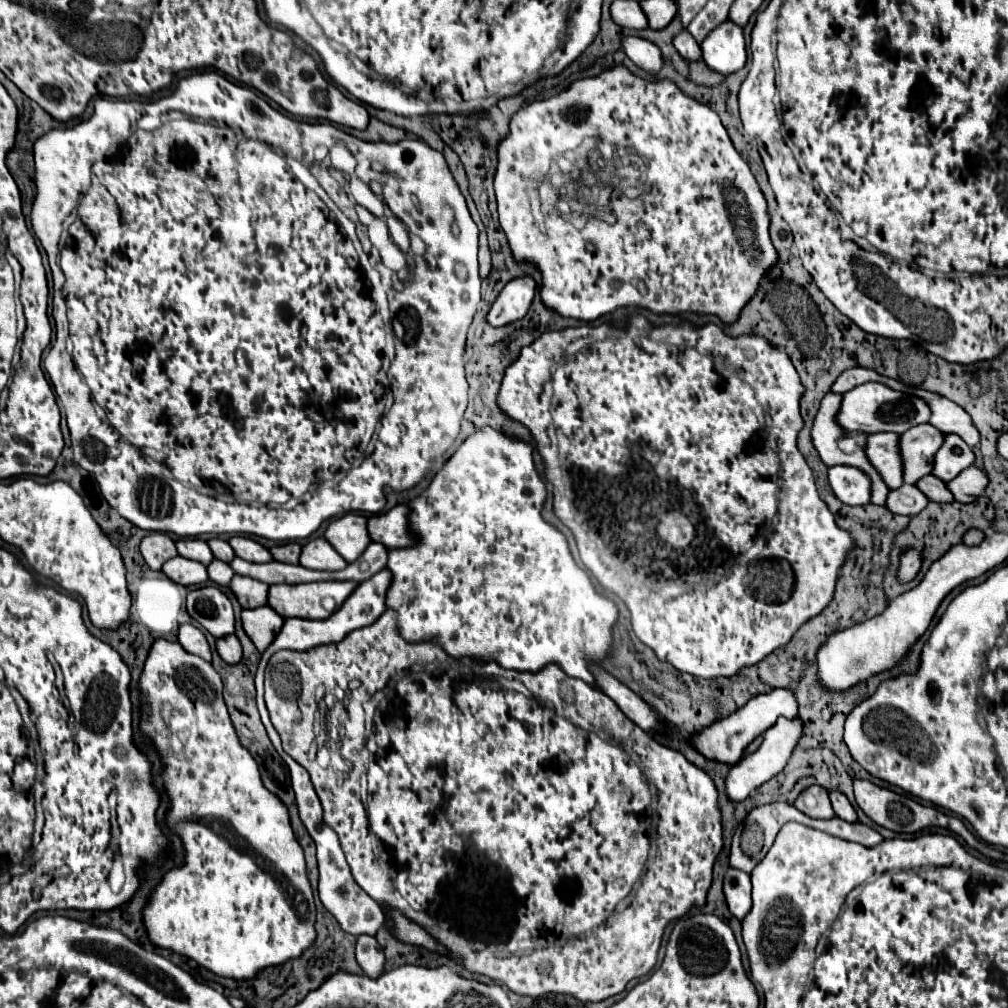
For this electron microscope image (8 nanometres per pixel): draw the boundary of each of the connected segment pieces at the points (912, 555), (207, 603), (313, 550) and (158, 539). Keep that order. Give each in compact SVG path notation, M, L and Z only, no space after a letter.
M905 549L899 555L899 567L897 567L897 581L899 583L909 583L917 577L923 565L923 553L917 549Z
M215 585L187 593L187 613L213 637L235 633L235 615L229 597Z
M313 539L301 549L299 563L307 569L317 569L317 571L339 571L345 569L345 559L323 539Z
M151 533L147 537L143 537L141 545L139 545L139 551L145 559L145 563L159 571L161 565L169 559L169 557L175 557L177 555L177 549L175 549L175 543L171 541L169 535L165 533Z

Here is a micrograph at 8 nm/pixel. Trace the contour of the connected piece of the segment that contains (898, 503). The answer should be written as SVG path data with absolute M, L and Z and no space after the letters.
M901 485L899 489L889 491L885 507L891 513L899 513L899 515L913 515L919 513L921 509L925 509L925 505L929 503L929 499L915 487L915 485Z

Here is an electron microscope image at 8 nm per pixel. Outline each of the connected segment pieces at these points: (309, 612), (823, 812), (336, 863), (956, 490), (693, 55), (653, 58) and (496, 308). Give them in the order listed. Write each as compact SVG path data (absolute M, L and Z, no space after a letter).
M325 581L325 583L301 583L301 585L269 585L267 605L275 609L283 619L327 619L331 613L321 607L323 597L333 597L337 607L353 593L357 583L349 581Z
M811 785L809 789L805 789L797 801L795 807L799 811L803 811L805 815L813 817L813 819L827 819L827 817L835 817L833 807L829 805L829 793L825 789L821 789L819 785Z
M259 705L259 713L261 713L261 719L263 719L263 725L267 727L267 733L269 733L269 739L273 743L273 747L277 749L277 753L283 757L283 761L287 763L289 767L289 773L291 773L291 785L293 785L293 791L295 791L295 801L297 801L297 807L299 807L299 817L307 829L307 833L311 835L311 839L315 841L315 847L317 847L317 863L319 863L319 899L321 903L325 905L325 909L339 921L341 929L345 933L351 933L351 935L375 935L377 929L383 925L383 911L379 907L377 901L373 901L351 877L349 873L349 865L345 861L345 855L341 853L341 845L337 841L337 835L333 833L333 829L329 825L325 825L323 821L323 809L321 809L321 803L319 803L319 797L309 781L309 775L305 773L305 769L301 769L301 765L297 765L297 761L293 761L281 747L281 739L279 739L279 733L275 731L275 727L271 725L269 721L269 715L267 715L267 709L265 705Z
M969 467L965 471L961 471L961 475L957 475L955 479L947 481L947 489L953 493L955 501L959 503L971 503L975 501L987 485L987 477L985 471L977 469L977 467Z
M683 29L681 33L677 33L673 37L673 47L679 51L679 55L685 61L697 61L697 59L701 59L701 49L699 49L697 41L691 37L691 33L687 29Z
M625 37L621 41L621 49L637 67L641 67L653 75L659 73L659 69L663 65L663 57L661 57L659 47L653 45L651 41L645 41L639 37Z
M519 277L509 281L493 301L487 313L487 323L493 327L503 327L507 323L521 319L529 311L533 295L535 281L531 277Z

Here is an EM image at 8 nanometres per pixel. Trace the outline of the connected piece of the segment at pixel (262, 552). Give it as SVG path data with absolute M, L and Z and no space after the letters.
M241 535L231 537L231 539L229 539L229 545L233 547L235 555L241 557L241 559L245 559L245 561L265 563L265 561L271 561L271 559L273 559L271 553L269 553L263 545L259 545L257 541L253 541L253 539L249 539L249 537L241 537Z

